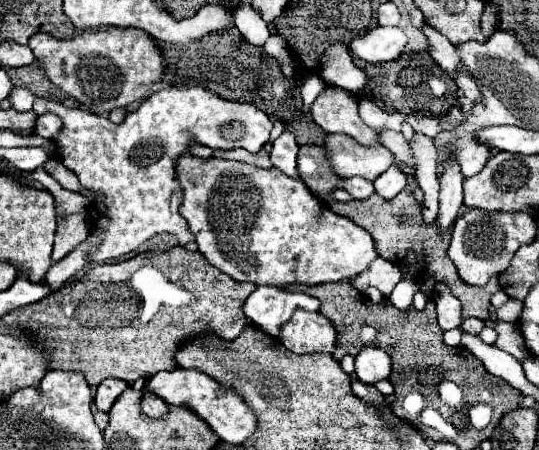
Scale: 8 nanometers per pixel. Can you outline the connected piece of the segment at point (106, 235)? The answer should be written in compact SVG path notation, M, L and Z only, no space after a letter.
M199 85L165 87L145 99L139 109L129 113L119 125L87 109L65 107L47 99L35 99L33 111L39 115L51 111L63 119L65 127L53 139L61 163L79 177L85 189L103 195L101 201L89 205L93 221L91 233L101 241L89 257L97 263L135 251L157 233L175 235L179 245L193 241L195 237L187 229L185 219L177 213L183 189L179 189L175 161L187 153L191 141L213 149L243 147L257 153L269 141L273 129L271 117L255 105L225 101Z

